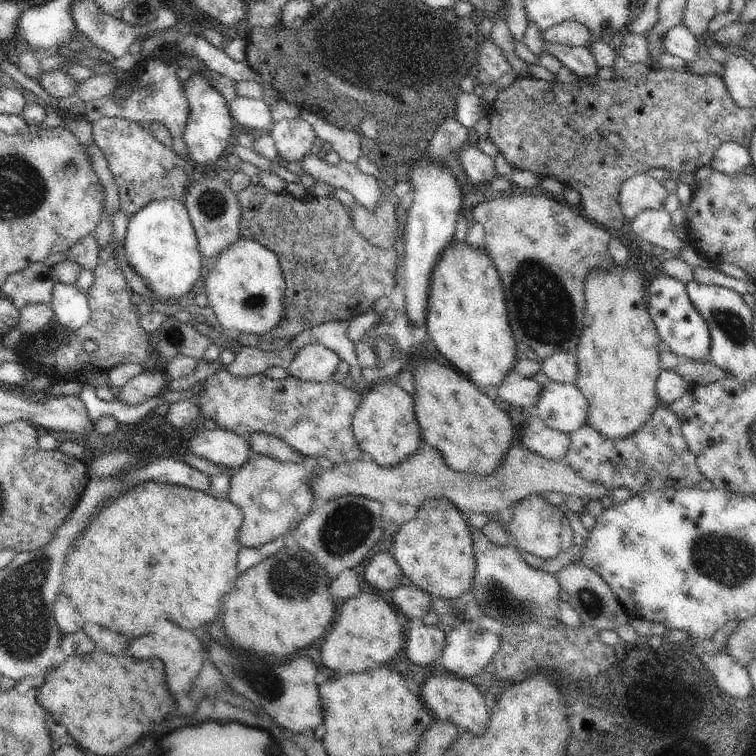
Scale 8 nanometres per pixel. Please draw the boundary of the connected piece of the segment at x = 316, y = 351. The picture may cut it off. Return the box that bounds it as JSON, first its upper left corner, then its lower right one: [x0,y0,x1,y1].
[287,345,340,383]

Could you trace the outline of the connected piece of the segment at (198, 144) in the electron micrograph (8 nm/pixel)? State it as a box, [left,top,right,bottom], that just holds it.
[181,72,236,166]

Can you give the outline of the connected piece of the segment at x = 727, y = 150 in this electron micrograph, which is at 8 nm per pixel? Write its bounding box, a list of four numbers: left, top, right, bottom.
[710,141,753,175]

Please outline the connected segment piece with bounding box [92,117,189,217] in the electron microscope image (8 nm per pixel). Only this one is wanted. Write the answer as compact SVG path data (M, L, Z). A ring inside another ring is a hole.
M102 117L93 125L93 140L100 147L107 160L110 174L115 180L119 190L119 203L121 210L129 217L136 214L149 202L161 198L176 198L183 200L188 189L188 174L186 174L187 160L181 159L179 155L169 146L158 142L149 129L142 124L129 121L122 117Z

